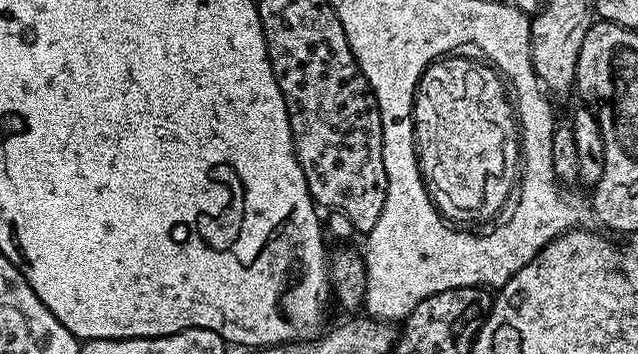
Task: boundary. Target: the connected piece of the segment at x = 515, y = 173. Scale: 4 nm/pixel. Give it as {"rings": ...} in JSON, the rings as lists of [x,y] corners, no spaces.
{"rings":[[[469,45],[452,52],[451,56],[440,56],[435,61],[427,63],[425,69],[415,76],[408,116],[405,118],[415,130],[414,156],[419,172],[419,185],[423,187],[423,195],[427,195],[427,207],[435,211],[435,219],[439,219],[439,223],[443,223],[447,231],[455,235],[471,235],[471,239],[491,239],[491,235],[499,235],[503,227],[511,227],[511,222],[519,211],[519,203],[523,203],[523,186],[527,184],[527,171],[525,170],[527,162],[523,159],[523,127],[517,109],[517,91],[507,76],[499,73],[487,51]]]}

